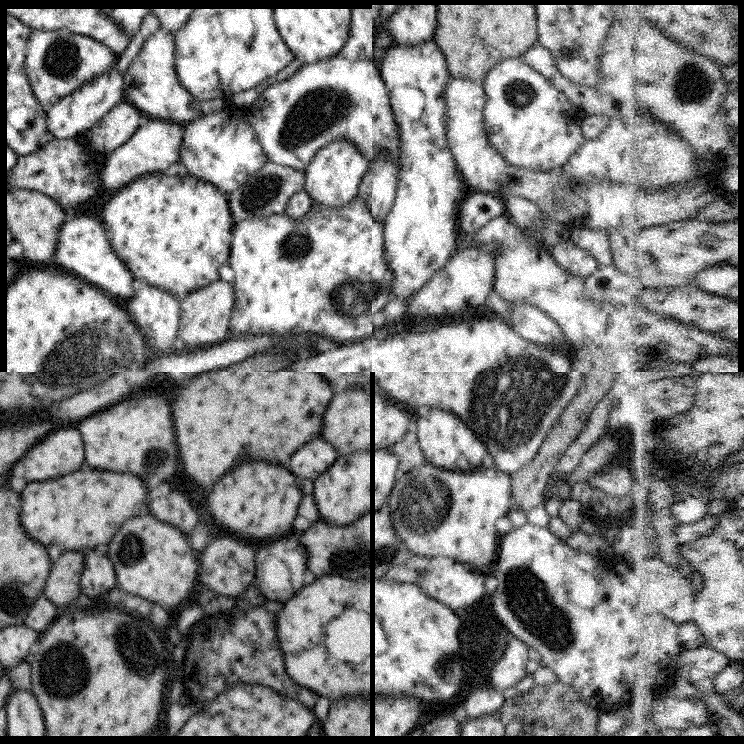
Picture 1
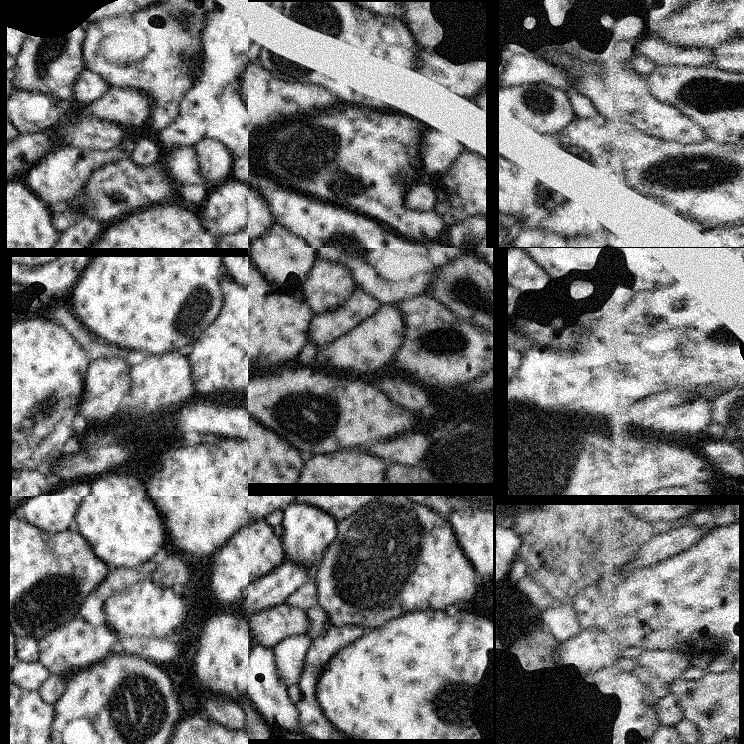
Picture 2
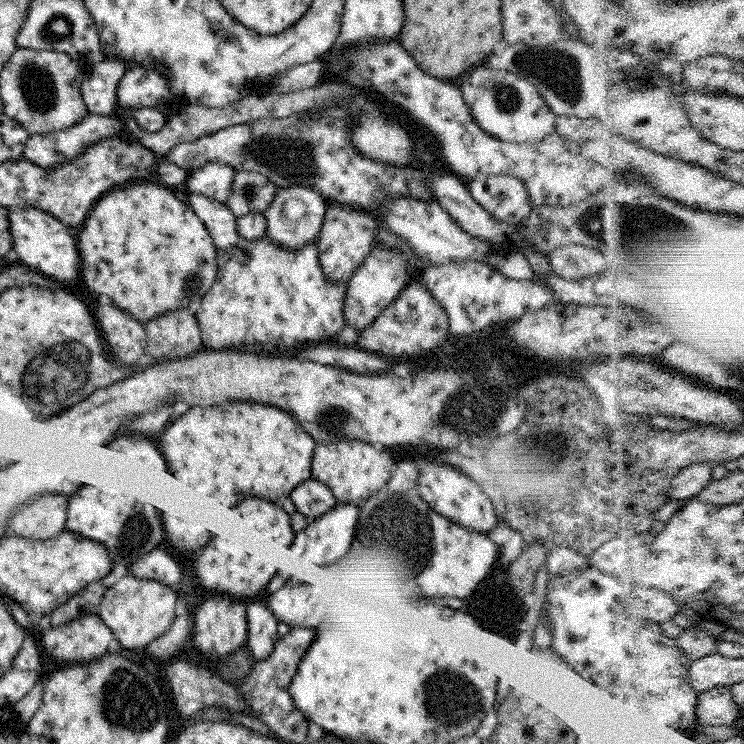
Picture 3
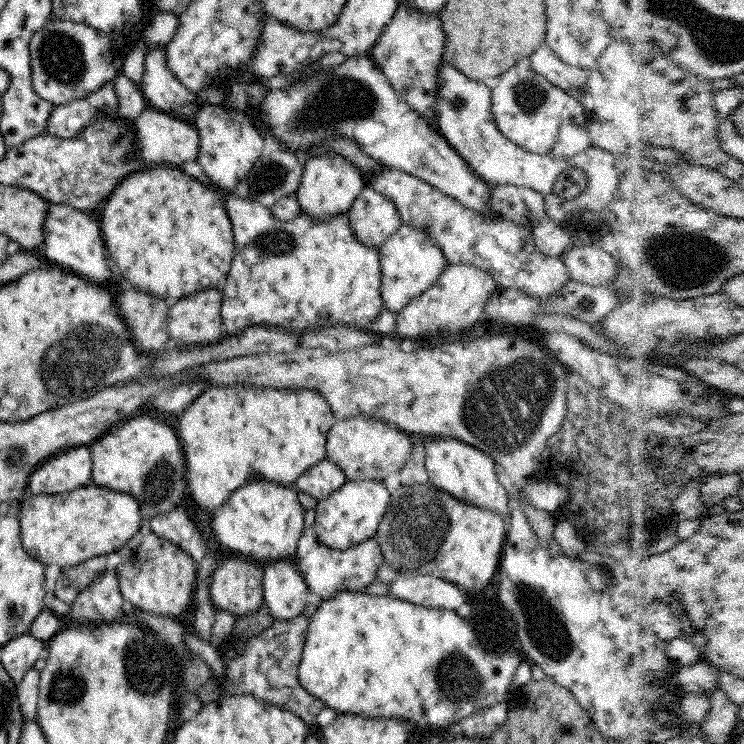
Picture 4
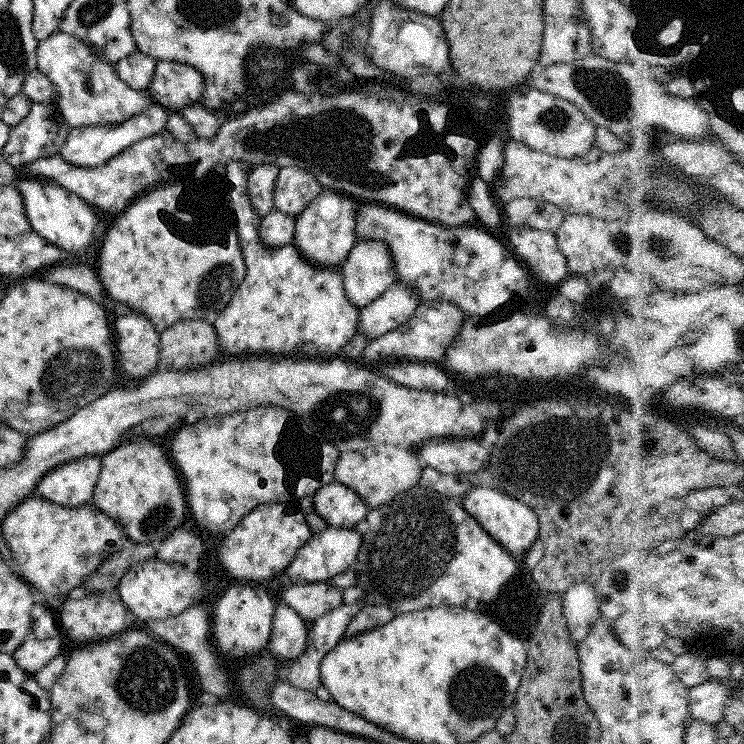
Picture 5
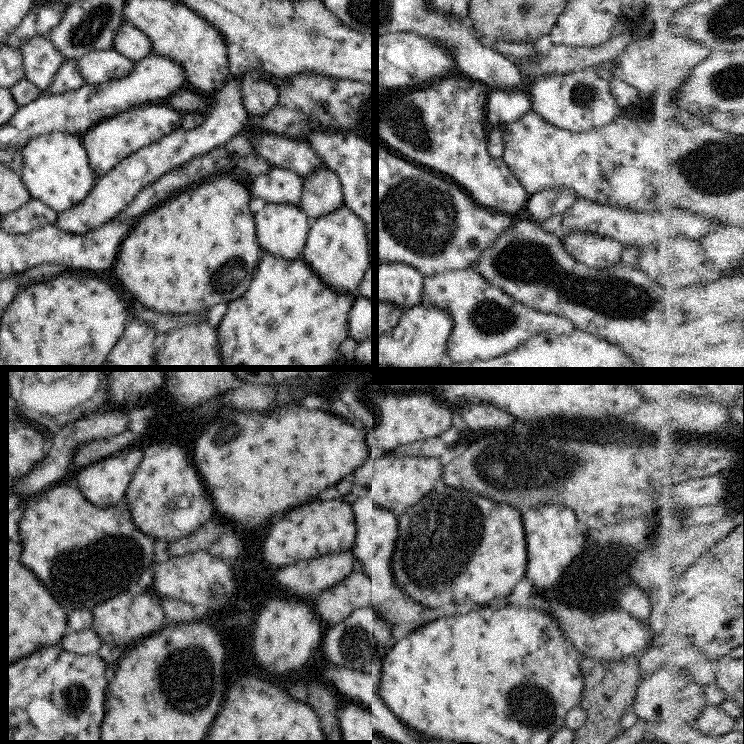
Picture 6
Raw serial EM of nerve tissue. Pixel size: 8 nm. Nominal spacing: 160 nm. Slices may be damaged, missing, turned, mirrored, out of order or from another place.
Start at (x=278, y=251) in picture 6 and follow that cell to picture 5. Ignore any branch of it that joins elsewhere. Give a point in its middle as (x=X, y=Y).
(x=277, y=230)

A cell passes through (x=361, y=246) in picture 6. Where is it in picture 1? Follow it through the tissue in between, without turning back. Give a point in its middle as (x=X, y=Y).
(x=333, y=179)

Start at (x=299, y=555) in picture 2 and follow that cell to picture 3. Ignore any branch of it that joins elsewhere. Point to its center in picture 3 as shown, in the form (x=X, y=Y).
(x=313, y=500)

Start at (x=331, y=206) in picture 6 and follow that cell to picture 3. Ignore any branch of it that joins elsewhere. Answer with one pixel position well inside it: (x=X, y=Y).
(x=252, y=192)

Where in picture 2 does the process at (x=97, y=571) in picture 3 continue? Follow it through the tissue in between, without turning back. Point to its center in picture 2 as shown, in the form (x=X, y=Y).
(x=39, y=580)

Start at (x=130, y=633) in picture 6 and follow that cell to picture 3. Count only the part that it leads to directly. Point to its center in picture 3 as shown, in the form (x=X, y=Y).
(x=80, y=641)

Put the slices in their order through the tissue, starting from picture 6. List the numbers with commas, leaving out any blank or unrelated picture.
6, 2, 5, 3, 4, 1

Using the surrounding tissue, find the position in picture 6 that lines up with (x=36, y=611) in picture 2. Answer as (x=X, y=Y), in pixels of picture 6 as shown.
(x=89, y=574)

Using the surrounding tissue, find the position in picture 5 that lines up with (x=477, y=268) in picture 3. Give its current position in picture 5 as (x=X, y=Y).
(x=506, y=270)

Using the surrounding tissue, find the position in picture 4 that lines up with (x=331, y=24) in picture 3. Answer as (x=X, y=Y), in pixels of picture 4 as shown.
(x=373, y=17)

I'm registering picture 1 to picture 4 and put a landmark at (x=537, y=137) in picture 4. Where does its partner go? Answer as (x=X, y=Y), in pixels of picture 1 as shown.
(x=530, y=142)

